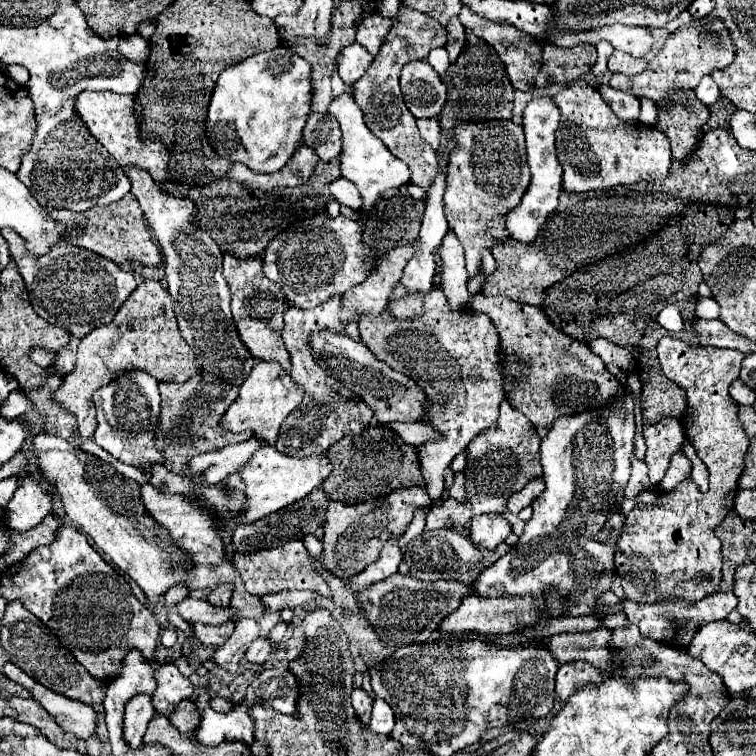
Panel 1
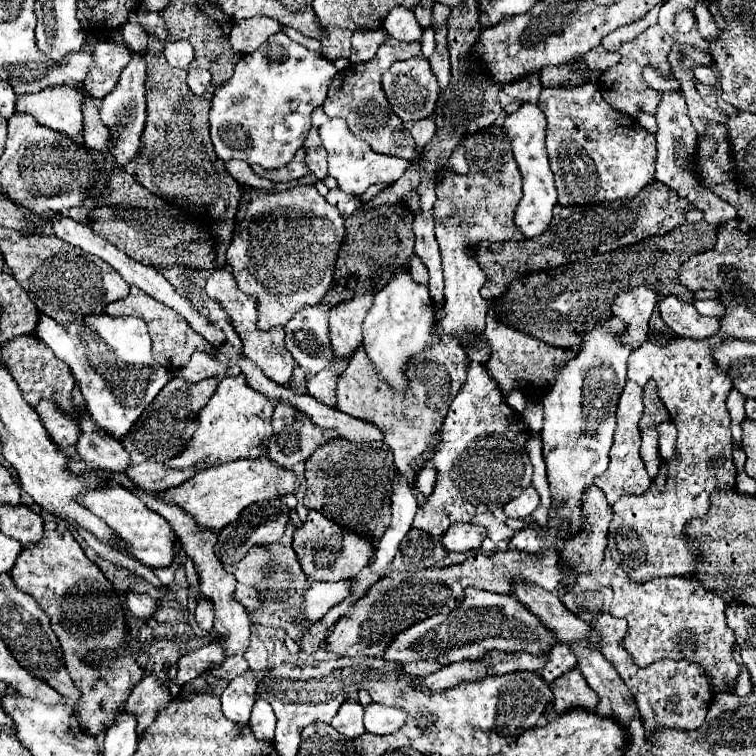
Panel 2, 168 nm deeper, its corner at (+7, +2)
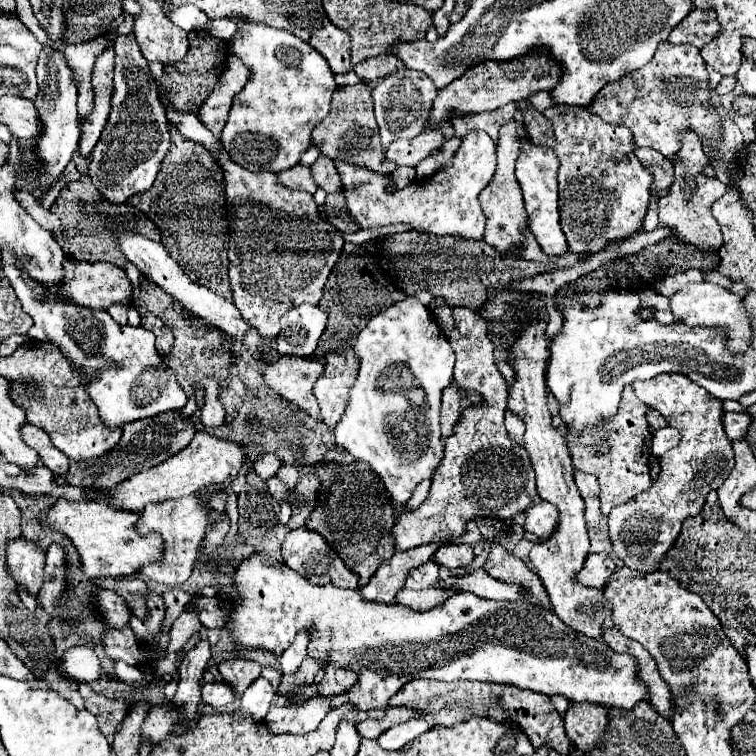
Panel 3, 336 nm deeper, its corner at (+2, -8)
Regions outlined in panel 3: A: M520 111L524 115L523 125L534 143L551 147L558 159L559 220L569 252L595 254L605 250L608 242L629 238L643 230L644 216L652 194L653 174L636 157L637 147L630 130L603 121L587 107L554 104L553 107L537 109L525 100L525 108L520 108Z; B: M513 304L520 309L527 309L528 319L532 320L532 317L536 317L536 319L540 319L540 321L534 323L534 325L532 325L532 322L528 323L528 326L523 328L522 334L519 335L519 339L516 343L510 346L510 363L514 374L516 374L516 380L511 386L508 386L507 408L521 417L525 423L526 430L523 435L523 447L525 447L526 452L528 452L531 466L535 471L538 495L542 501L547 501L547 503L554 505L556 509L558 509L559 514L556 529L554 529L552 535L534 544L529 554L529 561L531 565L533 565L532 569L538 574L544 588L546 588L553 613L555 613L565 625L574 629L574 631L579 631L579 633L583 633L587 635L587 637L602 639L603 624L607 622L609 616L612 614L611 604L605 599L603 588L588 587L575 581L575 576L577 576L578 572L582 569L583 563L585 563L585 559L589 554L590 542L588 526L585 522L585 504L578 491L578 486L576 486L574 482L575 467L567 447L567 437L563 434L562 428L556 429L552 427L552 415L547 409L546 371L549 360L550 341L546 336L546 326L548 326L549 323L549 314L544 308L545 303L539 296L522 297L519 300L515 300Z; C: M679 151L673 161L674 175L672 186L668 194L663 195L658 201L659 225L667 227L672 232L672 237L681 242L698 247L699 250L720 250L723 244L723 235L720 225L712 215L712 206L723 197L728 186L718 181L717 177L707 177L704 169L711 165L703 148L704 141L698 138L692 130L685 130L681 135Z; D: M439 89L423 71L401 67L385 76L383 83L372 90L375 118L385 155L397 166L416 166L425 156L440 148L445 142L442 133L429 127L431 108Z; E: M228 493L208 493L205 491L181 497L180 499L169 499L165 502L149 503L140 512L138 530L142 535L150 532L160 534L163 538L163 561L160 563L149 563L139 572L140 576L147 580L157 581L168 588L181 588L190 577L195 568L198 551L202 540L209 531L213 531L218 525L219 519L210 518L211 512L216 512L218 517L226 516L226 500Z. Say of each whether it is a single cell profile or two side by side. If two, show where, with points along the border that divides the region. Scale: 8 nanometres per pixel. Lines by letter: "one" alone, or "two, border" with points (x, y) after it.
A: two, border (542, 109), (542, 113), (549, 120), (552, 127), (554, 138), (552, 147)
B: one
C: one
D: two, border (428, 127), (411, 138), (396, 138), (386, 148), (386, 151)
E: one

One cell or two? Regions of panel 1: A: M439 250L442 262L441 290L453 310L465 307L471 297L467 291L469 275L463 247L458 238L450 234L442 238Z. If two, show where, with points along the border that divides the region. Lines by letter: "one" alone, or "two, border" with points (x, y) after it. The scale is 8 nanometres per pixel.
A: one

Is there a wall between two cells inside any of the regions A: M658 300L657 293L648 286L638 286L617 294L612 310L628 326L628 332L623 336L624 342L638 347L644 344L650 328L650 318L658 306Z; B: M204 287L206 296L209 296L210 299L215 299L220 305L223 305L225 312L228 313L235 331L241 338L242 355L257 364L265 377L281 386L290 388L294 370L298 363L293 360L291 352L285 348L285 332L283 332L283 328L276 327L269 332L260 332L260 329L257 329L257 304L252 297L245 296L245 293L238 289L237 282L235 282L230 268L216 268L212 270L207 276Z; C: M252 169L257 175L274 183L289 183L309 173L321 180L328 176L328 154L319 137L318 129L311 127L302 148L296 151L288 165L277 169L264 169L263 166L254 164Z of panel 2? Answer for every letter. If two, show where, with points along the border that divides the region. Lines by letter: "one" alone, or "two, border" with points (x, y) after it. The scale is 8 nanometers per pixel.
A: one
B: one
C: two, border (301, 148), (304, 150), (304, 162), (310, 172)

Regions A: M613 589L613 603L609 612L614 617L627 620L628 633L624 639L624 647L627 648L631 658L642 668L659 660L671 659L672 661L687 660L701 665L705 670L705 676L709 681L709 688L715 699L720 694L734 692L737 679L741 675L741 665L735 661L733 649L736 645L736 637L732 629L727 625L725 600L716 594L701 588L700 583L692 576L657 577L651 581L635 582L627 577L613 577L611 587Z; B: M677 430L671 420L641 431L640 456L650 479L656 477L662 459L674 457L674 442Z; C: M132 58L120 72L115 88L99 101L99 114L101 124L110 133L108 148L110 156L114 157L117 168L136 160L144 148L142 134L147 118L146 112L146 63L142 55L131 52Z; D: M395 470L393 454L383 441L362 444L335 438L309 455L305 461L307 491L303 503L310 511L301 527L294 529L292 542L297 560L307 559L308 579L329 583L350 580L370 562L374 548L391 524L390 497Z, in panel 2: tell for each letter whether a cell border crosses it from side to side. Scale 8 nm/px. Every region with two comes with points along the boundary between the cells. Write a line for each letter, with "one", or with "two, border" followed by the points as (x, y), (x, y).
A: one
B: two, border (658, 426), (656, 428), (657, 447), (658, 453), (662, 458)
C: one
D: two, border (310, 510), (317, 510), (343, 528), (364, 537), (367, 536), (374, 547)

